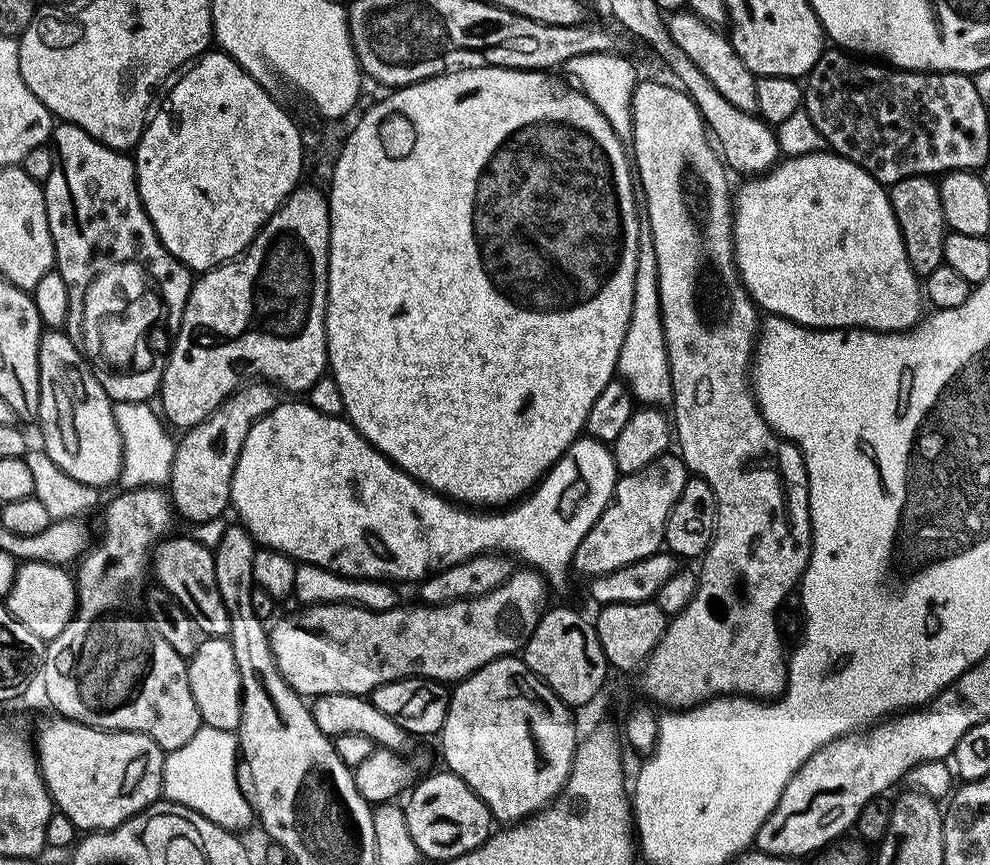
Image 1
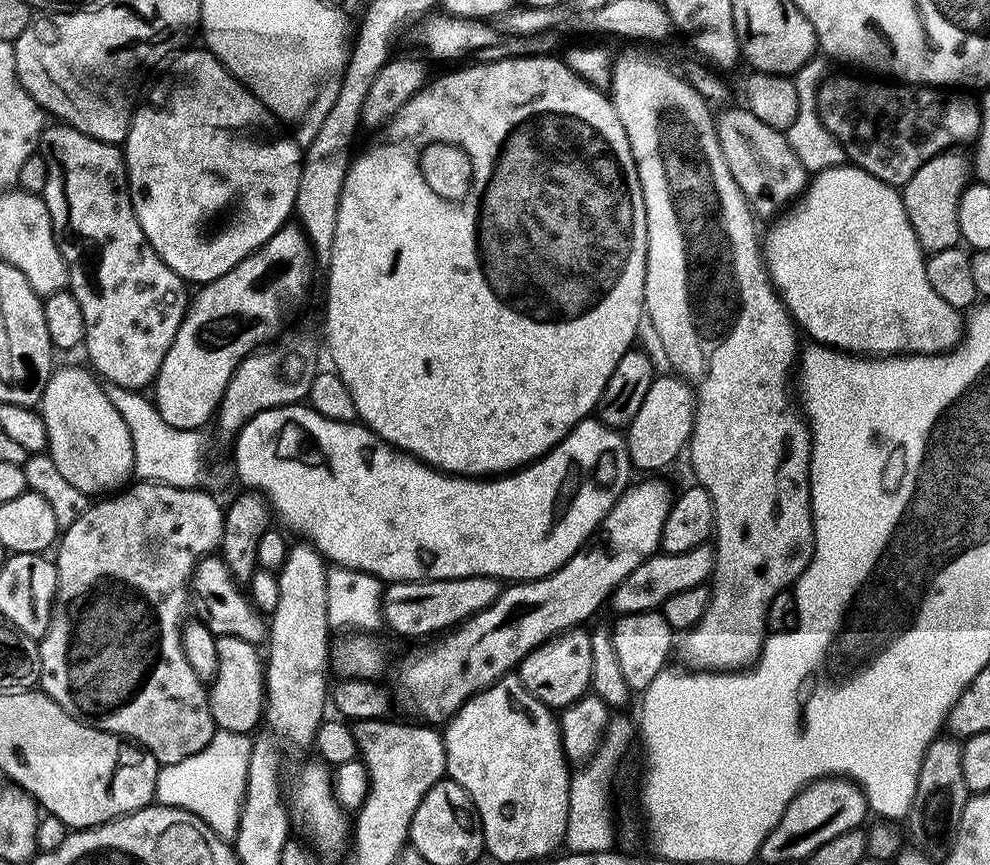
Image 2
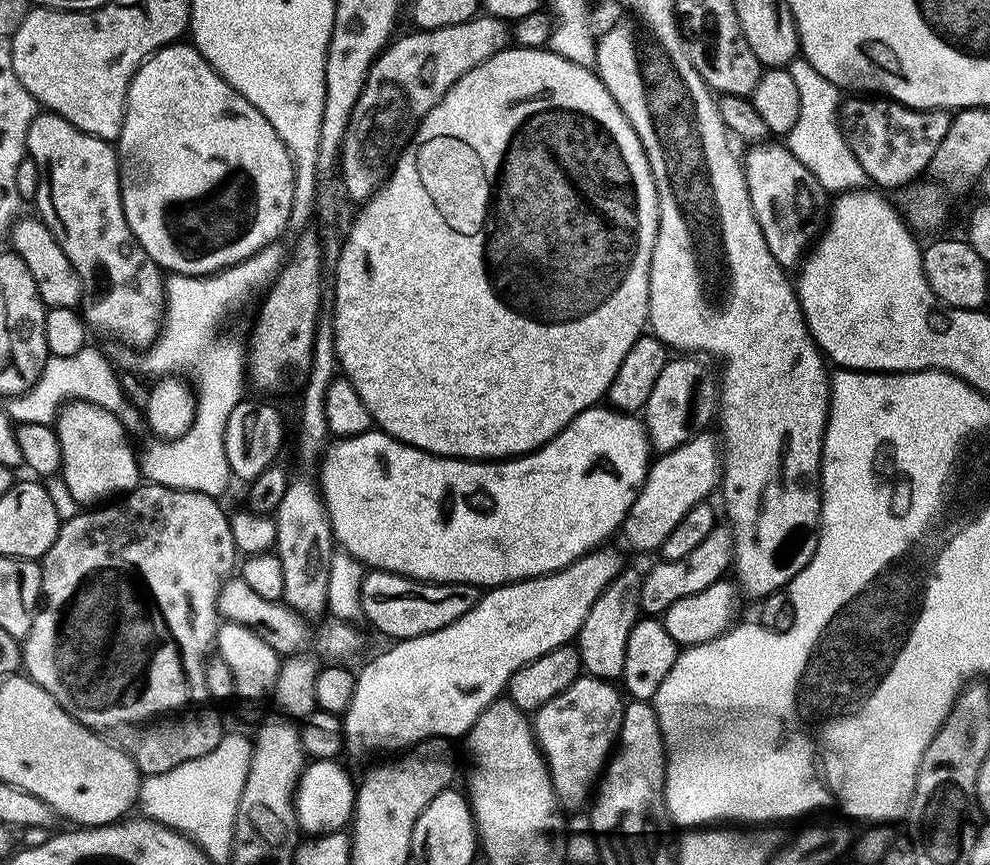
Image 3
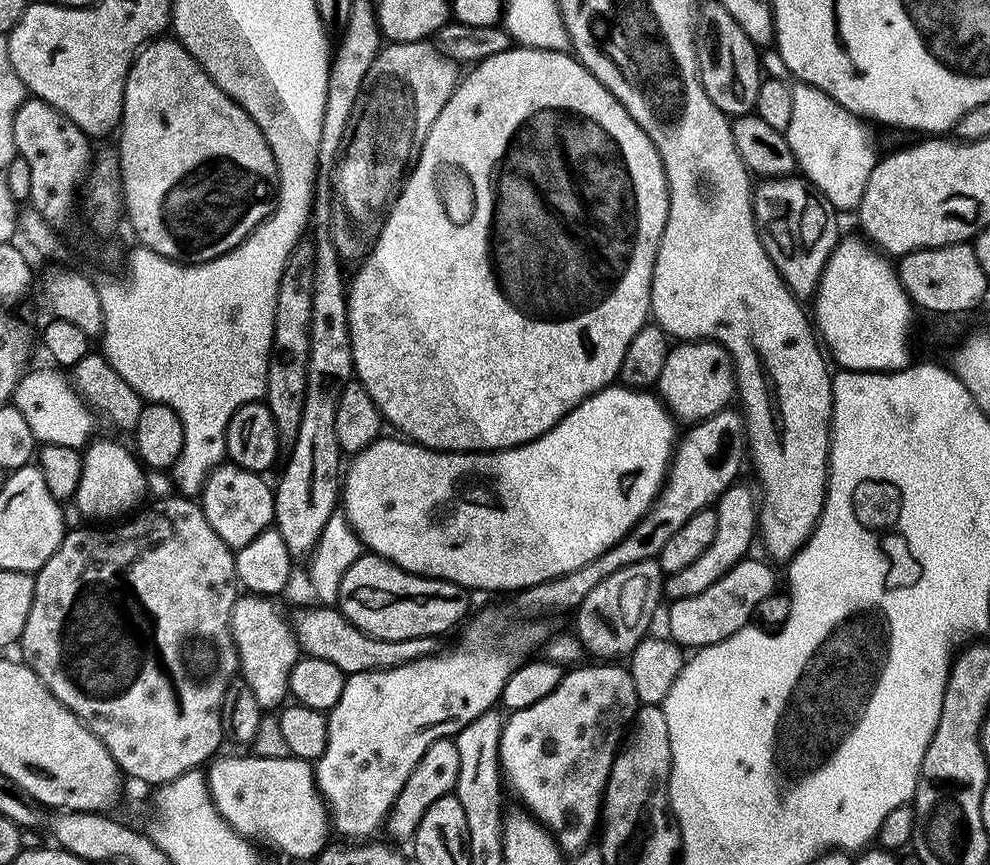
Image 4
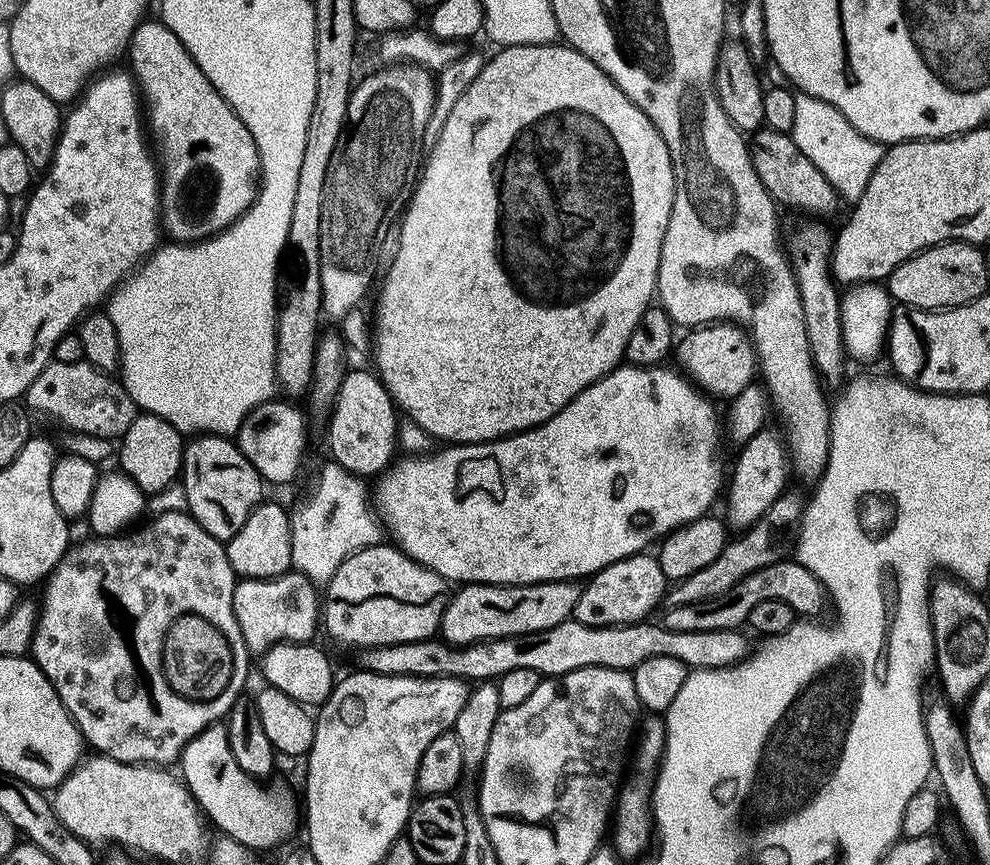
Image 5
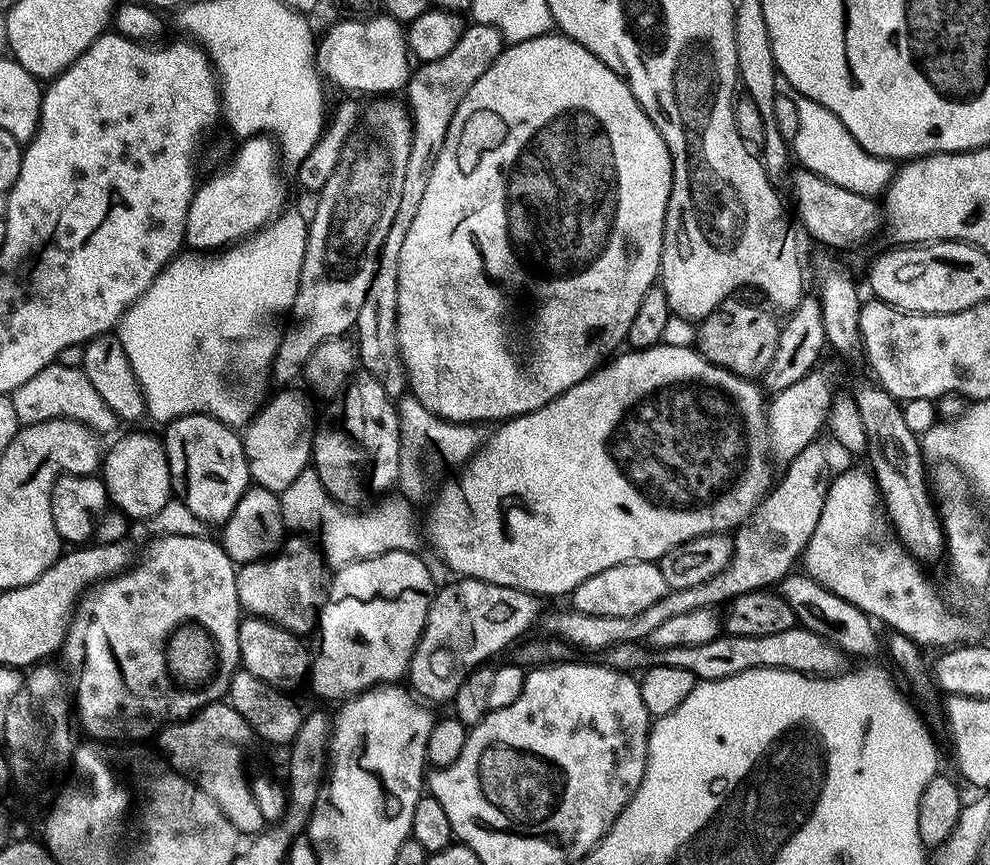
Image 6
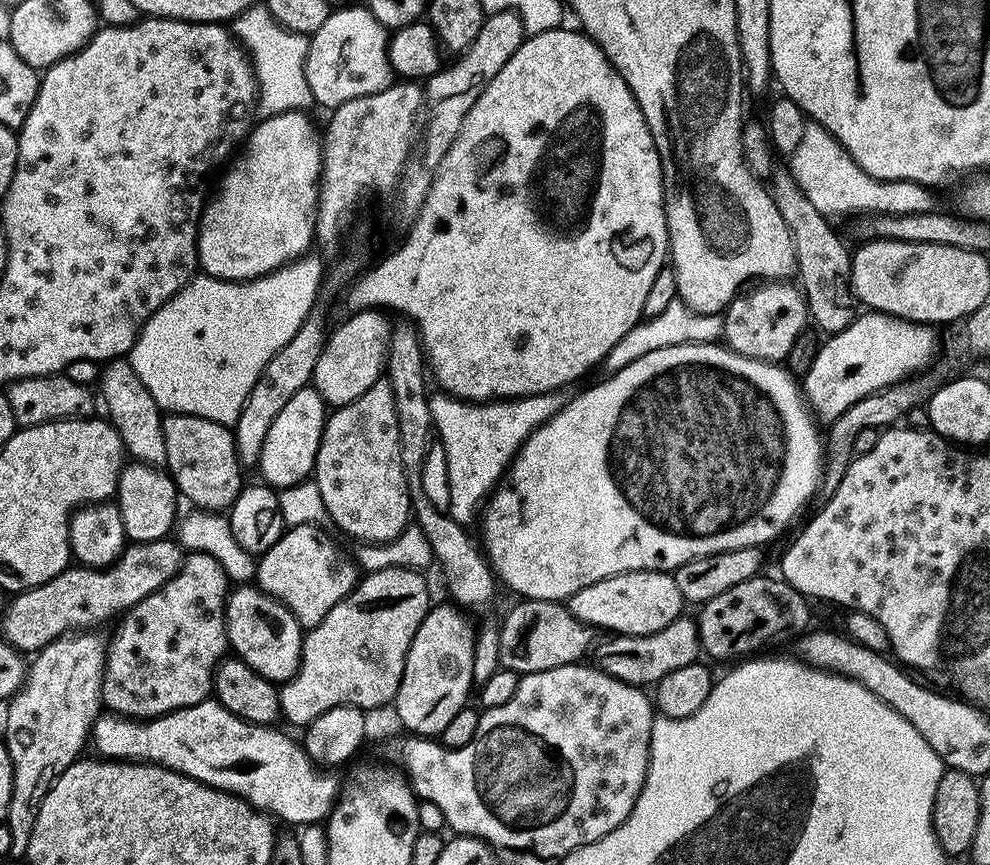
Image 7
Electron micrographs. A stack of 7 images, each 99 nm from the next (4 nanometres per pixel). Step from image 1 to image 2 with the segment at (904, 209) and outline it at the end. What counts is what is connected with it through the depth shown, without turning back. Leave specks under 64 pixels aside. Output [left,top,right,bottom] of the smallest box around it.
[901,149,971,255]

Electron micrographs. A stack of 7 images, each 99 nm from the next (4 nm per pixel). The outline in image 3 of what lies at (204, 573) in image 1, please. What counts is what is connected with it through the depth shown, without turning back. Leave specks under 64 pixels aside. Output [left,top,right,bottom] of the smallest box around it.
[217,574,309,658]

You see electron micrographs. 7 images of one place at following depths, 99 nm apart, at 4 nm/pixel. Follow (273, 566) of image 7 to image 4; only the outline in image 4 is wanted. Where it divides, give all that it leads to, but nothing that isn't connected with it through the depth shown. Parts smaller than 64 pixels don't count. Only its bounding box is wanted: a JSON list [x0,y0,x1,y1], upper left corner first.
[228,594,302,710]

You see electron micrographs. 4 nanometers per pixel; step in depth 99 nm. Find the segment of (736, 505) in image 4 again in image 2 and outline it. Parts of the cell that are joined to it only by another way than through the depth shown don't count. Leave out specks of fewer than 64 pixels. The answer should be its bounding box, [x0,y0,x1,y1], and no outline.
[610,543,716,616]

